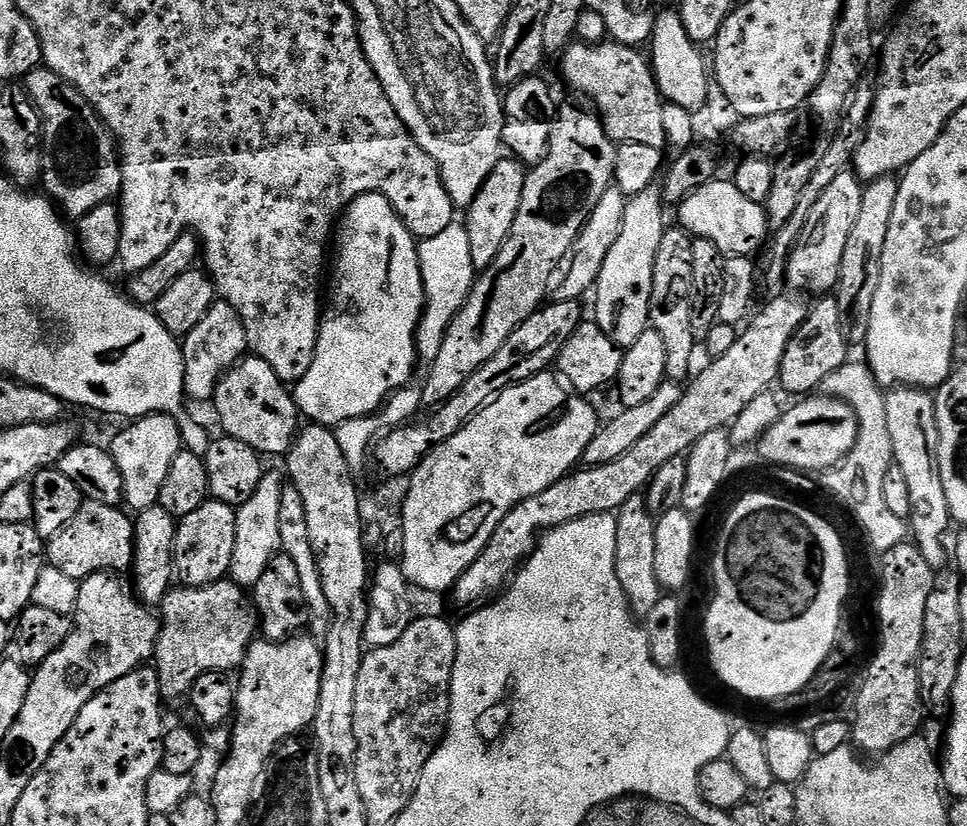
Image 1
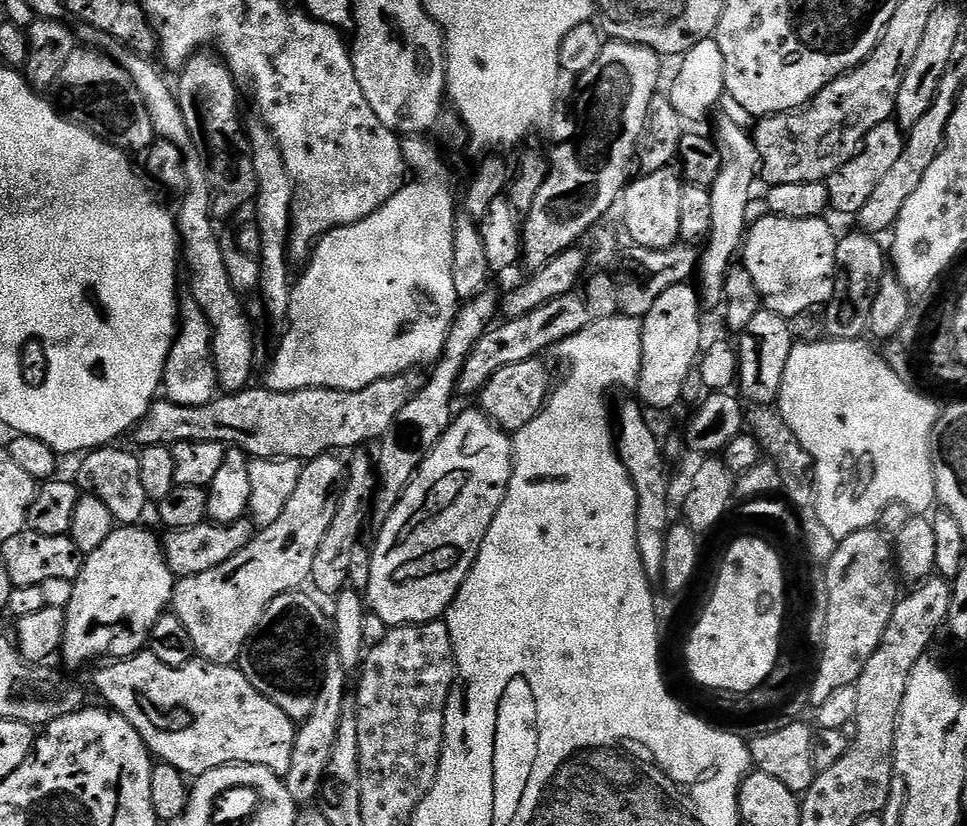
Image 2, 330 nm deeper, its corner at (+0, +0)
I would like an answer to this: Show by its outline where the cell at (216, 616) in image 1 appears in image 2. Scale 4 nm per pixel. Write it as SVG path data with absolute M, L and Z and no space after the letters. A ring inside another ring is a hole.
M325 454L307 461L298 478L298 487L290 502L286 502L286 510L282 510L278 522L259 529L230 562L222 562L222 566L214 566L206 574L175 581L170 608L182 618L182 626L186 626L199 659L235 665L270 602L309 583L314 554L318 554L318 546L322 546L322 538L326 538L326 530L334 522L340 493L344 491L346 464L338 457Z

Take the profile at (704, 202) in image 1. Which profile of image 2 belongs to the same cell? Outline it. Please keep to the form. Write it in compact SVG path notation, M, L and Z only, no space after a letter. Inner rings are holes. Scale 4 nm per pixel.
M769 215L761 218L760 221L754 221L747 229L747 235L744 237L742 247L742 266L746 270L750 270L750 278L754 278L754 286L758 286L758 294L763 298L762 304L765 309L785 318L793 318L792 316L800 316L807 308L812 308L815 304L824 304L836 292L836 280L838 284L838 269L836 267L836 241L837 233L832 233L832 228L827 224L827 219L819 220L791 220L790 218L782 218L781 216Z

